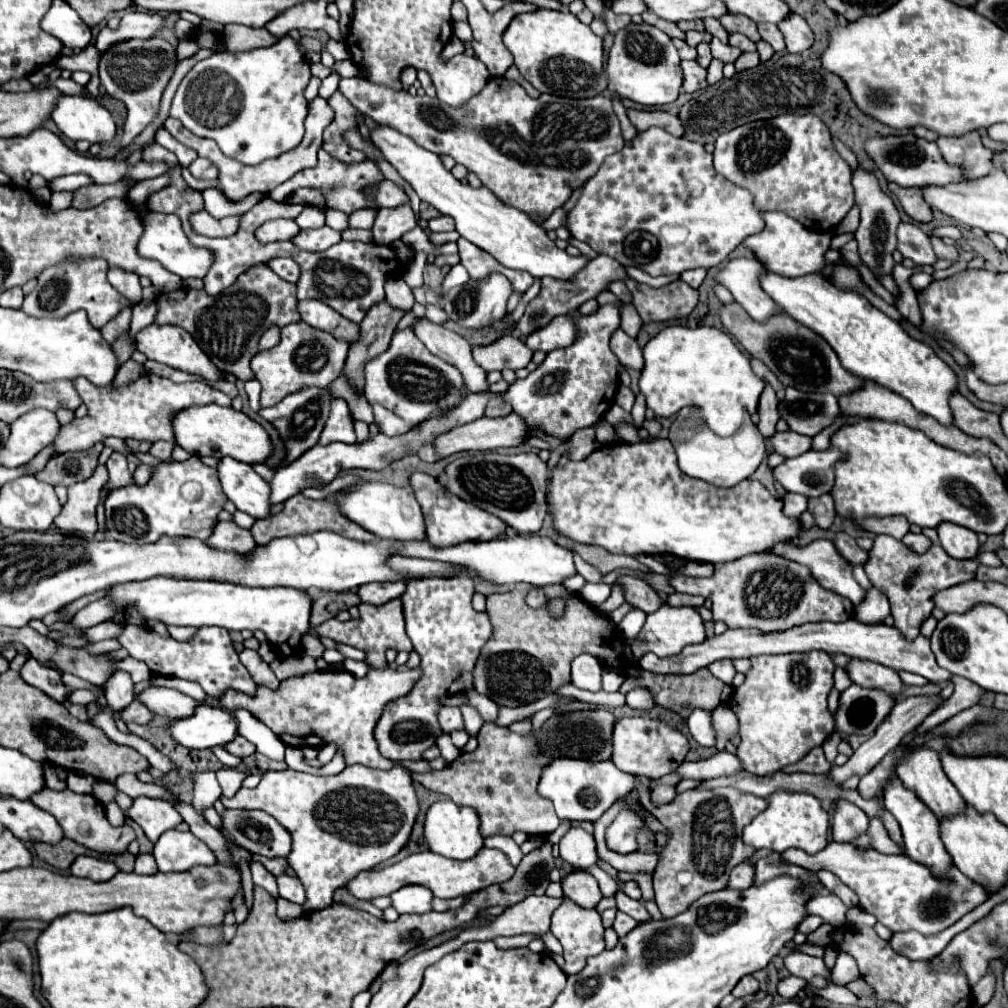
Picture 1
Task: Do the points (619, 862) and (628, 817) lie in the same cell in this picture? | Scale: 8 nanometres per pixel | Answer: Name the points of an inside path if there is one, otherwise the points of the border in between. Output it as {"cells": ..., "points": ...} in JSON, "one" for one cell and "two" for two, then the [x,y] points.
{"cells":"two","points":[[617,801],[624,801],[626,805],[620,809],[616,819],[606,829],[607,846],[612,851],[624,855],[642,851]]}

